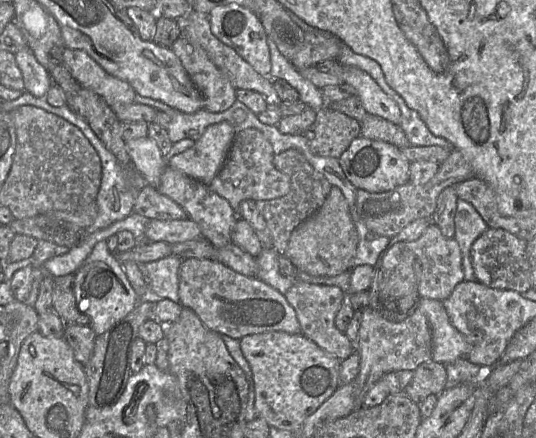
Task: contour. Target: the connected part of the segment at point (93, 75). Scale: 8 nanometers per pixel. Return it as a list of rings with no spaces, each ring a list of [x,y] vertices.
[[[65,47],[63,60],[74,79],[101,96],[108,106],[135,102],[136,92],[132,86],[106,72],[84,50]]]

